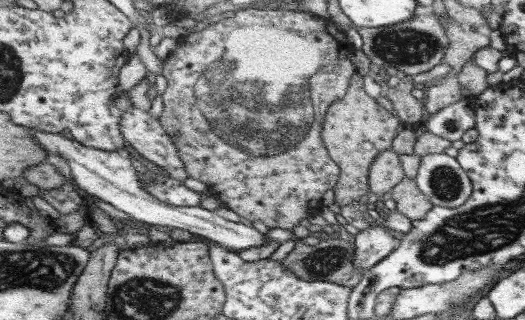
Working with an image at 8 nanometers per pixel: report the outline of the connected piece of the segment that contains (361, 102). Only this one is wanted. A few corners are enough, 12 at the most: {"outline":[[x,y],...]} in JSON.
{"outline":[[355,73],[322,130],[341,208],[371,190],[371,165],[403,123]]}

